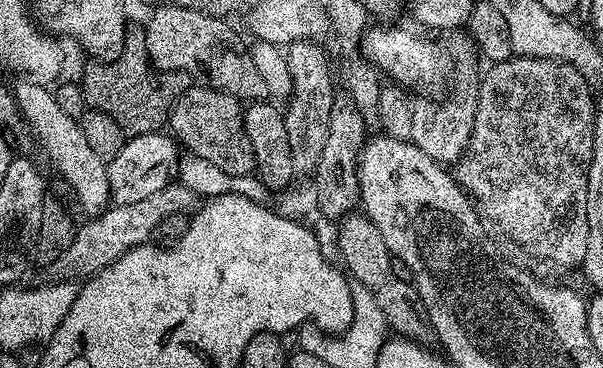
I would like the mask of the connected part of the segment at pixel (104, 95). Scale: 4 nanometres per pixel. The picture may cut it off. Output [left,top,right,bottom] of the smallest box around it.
[80,42,192,135]

